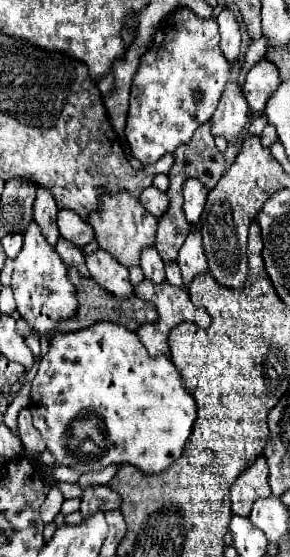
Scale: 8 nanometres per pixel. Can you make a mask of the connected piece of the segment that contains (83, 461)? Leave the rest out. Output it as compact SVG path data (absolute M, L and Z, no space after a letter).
M99 322L69 334L57 332L49 340L49 352L41 356L39 372L31 386L29 408L35 428L55 454L57 464L75 466L81 472L99 470L109 464L131 464L147 474L161 472L183 454L197 416L197 404L171 358L149 356L137 334L115 322Z

